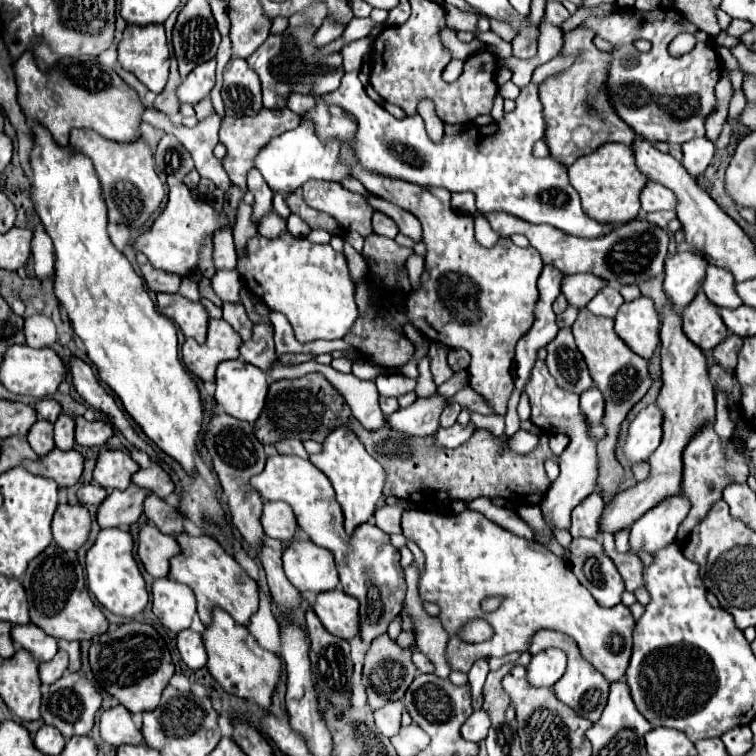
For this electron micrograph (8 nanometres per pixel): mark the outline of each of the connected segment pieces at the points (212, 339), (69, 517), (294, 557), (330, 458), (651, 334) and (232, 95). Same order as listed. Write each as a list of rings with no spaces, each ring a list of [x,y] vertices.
[[[209,320],[205,344],[187,338],[183,348],[183,364],[201,380],[215,380],[215,368],[223,360],[239,358],[239,334],[225,320]]]
[[[59,504],[53,516],[53,540],[63,550],[79,550],[91,530],[91,516],[83,504]]]
[[[293,540],[283,552],[283,570],[301,592],[327,592],[339,586],[333,554],[311,540]]]
[[[335,428],[323,442],[323,452],[313,454],[309,458],[333,484],[337,492],[337,502],[341,504],[343,516],[345,516],[345,532],[351,536],[357,526],[369,522],[369,518],[375,512],[377,500],[381,498],[383,482],[385,482],[385,470],[381,464],[367,454],[363,444],[355,438],[355,434],[347,428]]]
[[[647,296],[625,302],[615,316],[617,336],[645,360],[649,360],[659,346],[659,328],[661,322],[657,310]]]
[[[231,58],[227,62],[221,96],[225,108],[233,110],[237,116],[253,116],[263,108],[259,76],[241,58]]]

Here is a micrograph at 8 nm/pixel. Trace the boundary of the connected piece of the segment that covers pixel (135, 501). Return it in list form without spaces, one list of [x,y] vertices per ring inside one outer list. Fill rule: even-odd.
[[[131,484],[127,490],[113,490],[97,510],[97,522],[101,528],[129,526],[143,514],[143,500],[149,492]]]

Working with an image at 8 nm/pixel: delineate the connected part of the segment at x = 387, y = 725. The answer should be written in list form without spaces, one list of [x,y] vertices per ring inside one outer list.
[[[389,702],[387,706],[383,706],[383,708],[379,708],[379,710],[375,712],[377,730],[379,730],[383,736],[391,738],[393,734],[399,732],[399,726],[401,726],[401,710],[403,710],[401,702]]]

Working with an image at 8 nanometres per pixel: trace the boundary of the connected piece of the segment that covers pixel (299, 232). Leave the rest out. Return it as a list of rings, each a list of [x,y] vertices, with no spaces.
[[[291,214],[291,216],[287,218],[287,230],[289,230],[291,234],[295,234],[295,236],[305,238],[311,228],[309,228],[309,224],[307,224],[305,220],[301,220],[297,214]]]

